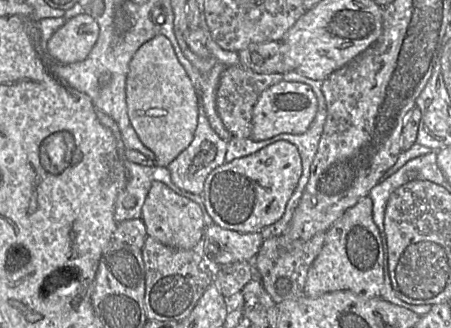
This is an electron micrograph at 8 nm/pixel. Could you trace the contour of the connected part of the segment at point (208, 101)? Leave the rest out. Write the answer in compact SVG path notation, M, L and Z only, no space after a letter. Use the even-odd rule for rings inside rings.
M216 63L211 70L205 74L201 87L201 102L205 110L205 115L213 130L219 137L227 142L232 139L231 133L224 127L216 109L216 91L220 76L224 71L225 65Z

